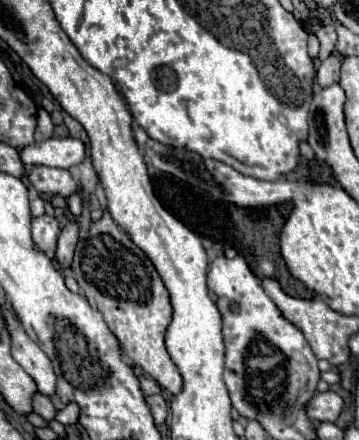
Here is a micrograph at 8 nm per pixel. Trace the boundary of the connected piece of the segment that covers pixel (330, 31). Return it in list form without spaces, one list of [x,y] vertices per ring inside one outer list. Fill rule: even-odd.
[[[321,26],[319,32],[317,32],[317,38],[319,38],[319,42],[321,42],[319,58],[325,60],[325,58],[333,52],[333,46],[335,46],[335,40],[337,40],[335,28],[333,28],[333,26]]]

